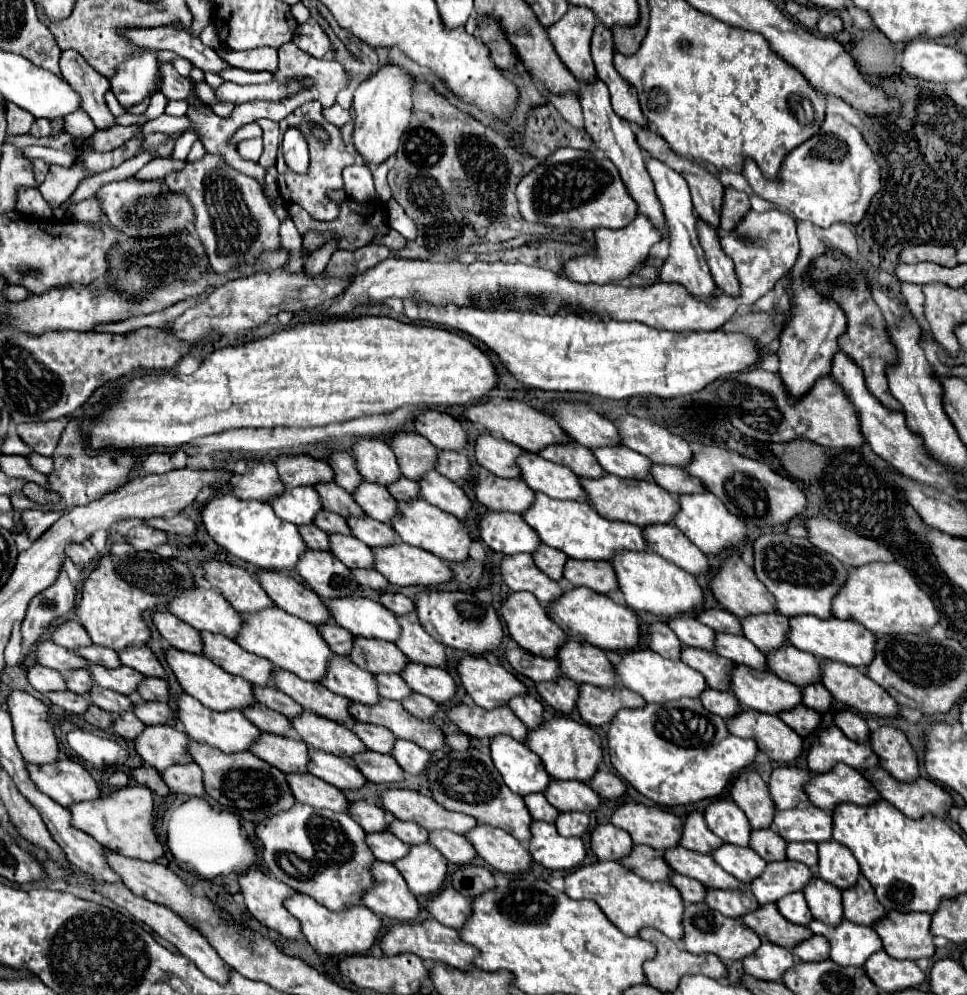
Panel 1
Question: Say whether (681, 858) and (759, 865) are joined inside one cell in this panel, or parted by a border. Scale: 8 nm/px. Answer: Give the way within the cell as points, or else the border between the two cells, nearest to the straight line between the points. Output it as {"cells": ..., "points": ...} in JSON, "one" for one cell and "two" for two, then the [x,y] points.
{"cells":"two","points":[[710,854],[713,860],[727,874],[740,880],[743,886]]}

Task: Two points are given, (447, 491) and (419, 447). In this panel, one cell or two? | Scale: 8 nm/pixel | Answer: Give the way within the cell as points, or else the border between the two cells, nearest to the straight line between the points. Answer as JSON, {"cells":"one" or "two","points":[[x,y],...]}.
{"cells":"two","points":[[417,481],[421,479],[421,476],[425,475],[425,472],[435,471],[436,469]]}

